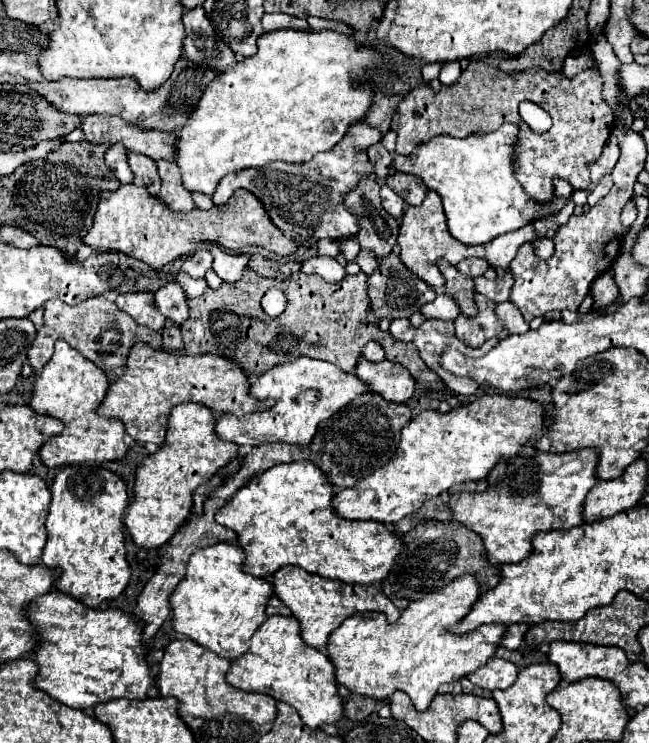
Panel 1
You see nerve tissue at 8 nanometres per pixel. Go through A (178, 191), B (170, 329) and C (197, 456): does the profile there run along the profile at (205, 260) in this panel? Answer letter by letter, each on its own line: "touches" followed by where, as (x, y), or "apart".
A: apart
B: apart
C: apart

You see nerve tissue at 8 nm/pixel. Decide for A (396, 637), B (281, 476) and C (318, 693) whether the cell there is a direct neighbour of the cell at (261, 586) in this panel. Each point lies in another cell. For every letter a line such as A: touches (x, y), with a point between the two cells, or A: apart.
A: apart
B: touches (244, 561)
C: touches (249, 640)

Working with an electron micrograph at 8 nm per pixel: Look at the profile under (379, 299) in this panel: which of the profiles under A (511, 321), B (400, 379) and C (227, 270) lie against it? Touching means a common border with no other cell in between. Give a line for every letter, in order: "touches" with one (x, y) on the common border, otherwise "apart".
A: apart
B: apart
C: apart

